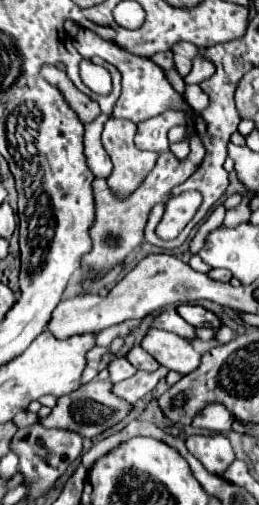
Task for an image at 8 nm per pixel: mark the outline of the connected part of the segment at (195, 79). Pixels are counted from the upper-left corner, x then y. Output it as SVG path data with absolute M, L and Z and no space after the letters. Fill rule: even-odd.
M199 50L199 54L193 58L191 72L183 80L185 80L185 84L201 84L203 80L211 78L213 74L215 74L215 64L211 64L211 60L207 60L203 50Z

